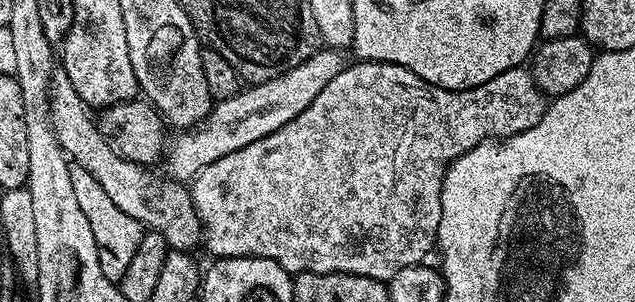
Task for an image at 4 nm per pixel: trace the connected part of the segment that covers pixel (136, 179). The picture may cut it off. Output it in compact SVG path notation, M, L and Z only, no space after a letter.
M52 71L49 95L51 127L66 155L77 166L87 167L93 173L118 209L136 218L145 228L160 232L173 250L193 252L193 247L203 242L204 232L194 208L194 198L190 196L190 187L185 182L162 175L146 178L145 166L122 158L113 143L99 130L92 109L78 96L76 89L72 89L66 71Z

